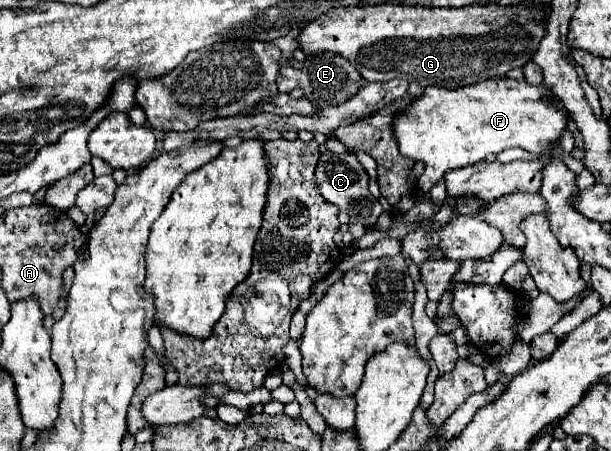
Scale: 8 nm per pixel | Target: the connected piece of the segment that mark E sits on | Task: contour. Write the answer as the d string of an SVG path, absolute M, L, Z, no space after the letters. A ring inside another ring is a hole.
M336 52L312 54L312 56L306 58L302 68L282 66L276 82L278 82L280 92L292 92L294 88L302 88L304 98L308 98L318 108L340 106L346 100L350 100L364 86L364 78L356 72L356 68L352 68L352 64L348 60L344 60L344 56L340 56Z

